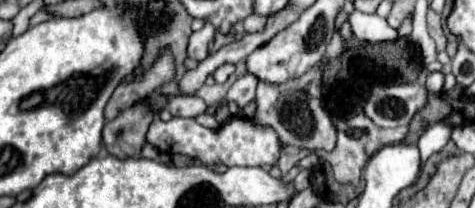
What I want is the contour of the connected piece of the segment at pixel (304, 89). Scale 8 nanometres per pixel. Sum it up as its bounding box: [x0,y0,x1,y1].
[252,66,336,152]

